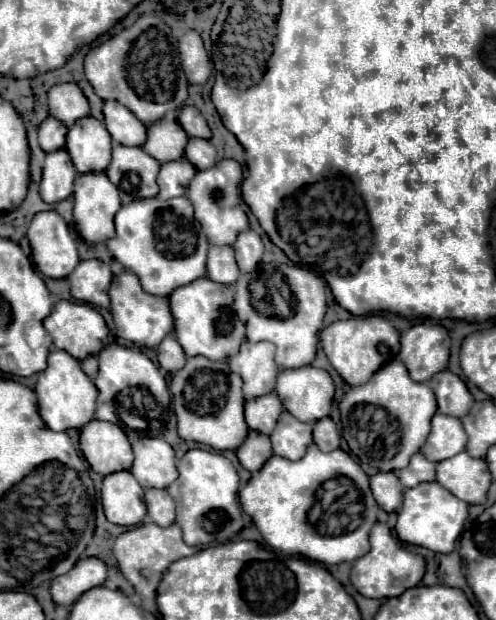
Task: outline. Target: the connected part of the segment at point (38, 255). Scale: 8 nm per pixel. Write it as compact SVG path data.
M55 211L37 213L29 225L27 239L35 267L51 279L67 277L79 263L75 239L65 219Z

